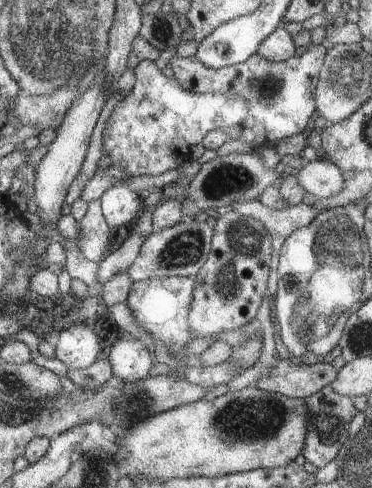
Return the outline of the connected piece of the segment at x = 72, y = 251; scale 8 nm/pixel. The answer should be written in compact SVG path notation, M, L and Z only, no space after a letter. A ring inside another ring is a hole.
M66 239L61 243L66 252L67 262L65 269L70 278L80 278L89 287L90 294L102 296L102 286L97 282L97 270L99 263L89 261L78 248L78 245L71 240Z

